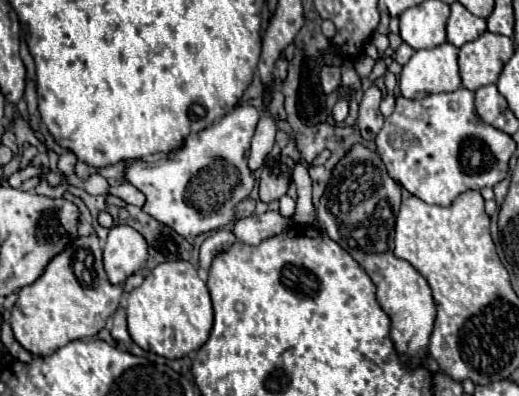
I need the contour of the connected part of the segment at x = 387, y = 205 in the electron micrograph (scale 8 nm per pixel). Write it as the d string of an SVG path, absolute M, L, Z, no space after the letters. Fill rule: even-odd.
M354 143L348 149L348 153L332 169L332 177L330 177L326 191L318 205L318 227L332 241L336 241L344 251L348 251L360 263L362 269L366 269L366 273L370 275L370 279L376 285L376 299L378 299L380 307L392 319L390 335L392 335L392 341L394 341L398 353L402 355L404 361L420 365L426 361L426 347L428 347L430 333L434 327L436 307L434 307L434 299L432 299L428 281L408 261L398 259L394 255L394 225L396 225L396 213L400 209L400 199L402 199L402 187L388 175L386 165L384 165L382 157L378 155L378 151L372 151L362 143Z

